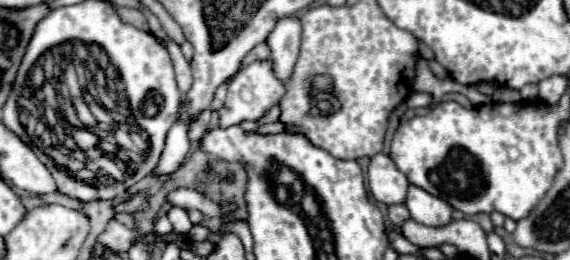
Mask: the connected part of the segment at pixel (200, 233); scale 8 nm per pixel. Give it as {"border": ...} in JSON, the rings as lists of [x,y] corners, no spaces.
{"border":[[[194,224],[192,230],[188,232],[188,238],[190,238],[192,242],[202,242],[202,240],[206,240],[206,236],[208,236],[210,232],[212,232],[212,230],[210,230],[208,226],[204,226],[204,224]]]}

